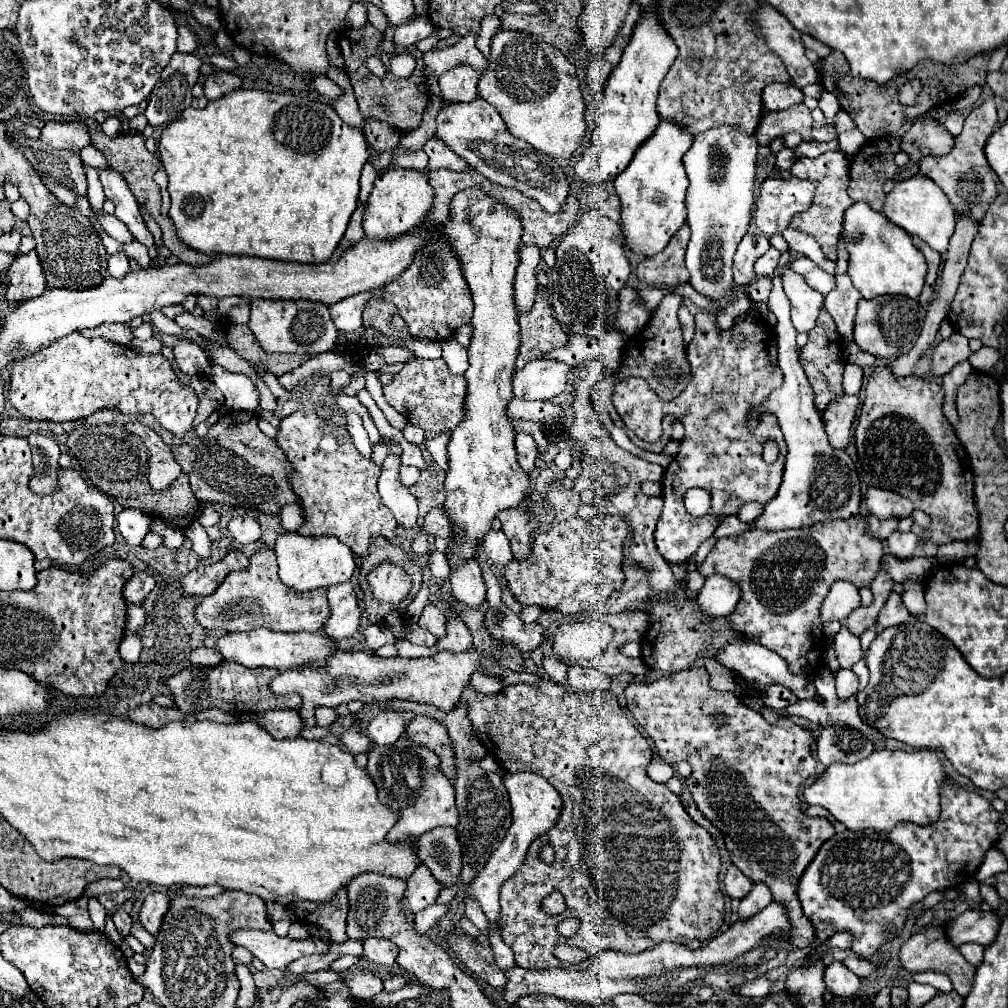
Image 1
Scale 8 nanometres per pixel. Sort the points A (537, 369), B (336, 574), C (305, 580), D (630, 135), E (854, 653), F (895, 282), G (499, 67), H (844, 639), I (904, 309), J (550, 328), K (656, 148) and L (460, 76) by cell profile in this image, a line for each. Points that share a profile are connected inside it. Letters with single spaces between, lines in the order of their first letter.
A
B C
D
E H
F
G
I
J
K
L

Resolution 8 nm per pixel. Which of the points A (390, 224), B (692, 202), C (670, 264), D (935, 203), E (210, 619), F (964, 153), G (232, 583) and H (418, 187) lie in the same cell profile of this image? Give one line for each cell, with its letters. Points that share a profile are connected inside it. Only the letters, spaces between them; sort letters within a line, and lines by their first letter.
A H
B
C
D
E G
F

